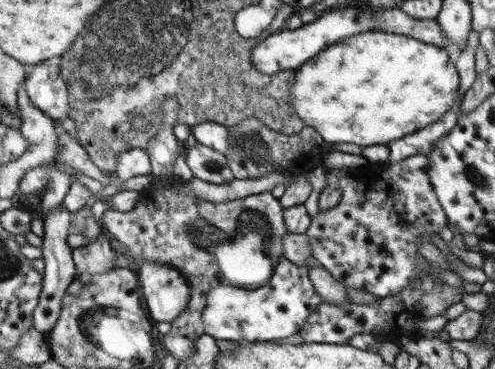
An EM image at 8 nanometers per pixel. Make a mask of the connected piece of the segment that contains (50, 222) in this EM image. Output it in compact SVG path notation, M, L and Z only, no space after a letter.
M62 206L45 214L43 219L43 236L41 249L42 261L44 262L43 274L41 274L41 288L38 303L32 312L32 327L45 335L49 334L57 320L60 311L60 302L65 294L68 284L77 273L75 263L70 255L71 249L67 247L65 238L68 235L68 226L71 224L72 214Z

